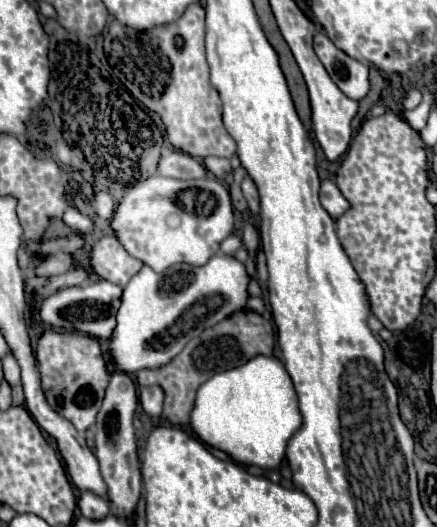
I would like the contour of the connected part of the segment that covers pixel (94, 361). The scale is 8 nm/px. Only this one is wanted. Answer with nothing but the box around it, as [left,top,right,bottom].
[35,330,109,432]

